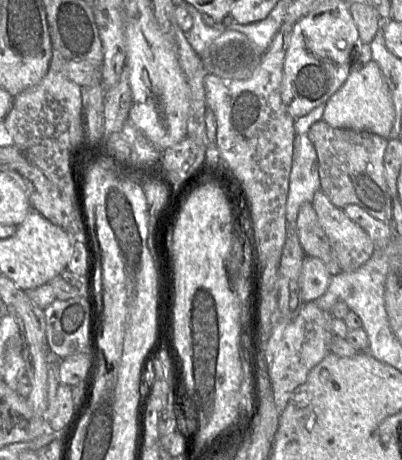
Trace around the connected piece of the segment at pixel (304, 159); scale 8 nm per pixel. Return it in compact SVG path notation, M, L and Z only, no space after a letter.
M321 104L294 121L296 137L286 202L286 220L291 229L296 229L295 222L300 206L312 202L316 191L321 189L318 157L309 138L309 130L315 122L322 120L324 109L325 104Z

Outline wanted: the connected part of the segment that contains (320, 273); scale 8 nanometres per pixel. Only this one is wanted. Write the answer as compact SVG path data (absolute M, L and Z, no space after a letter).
M306 255L299 278L303 302L315 301L321 297L326 292L331 277L321 260Z

